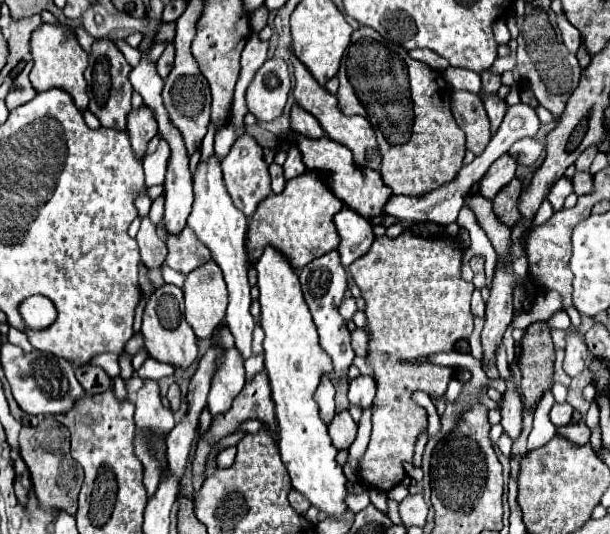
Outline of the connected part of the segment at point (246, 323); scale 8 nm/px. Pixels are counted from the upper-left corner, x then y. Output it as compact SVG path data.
M211 157L205 163L199 163L195 173L195 203L193 211L187 219L187 225L193 229L197 239L211 251L211 259L221 267L227 289L229 289L229 307L225 323L235 337L235 347L241 351L245 359L251 357L251 335L255 327L255 319L249 313L251 295L249 295L249 281L247 281L247 249L245 249L245 235L247 235L247 217L233 205L221 177L221 165L217 157Z

